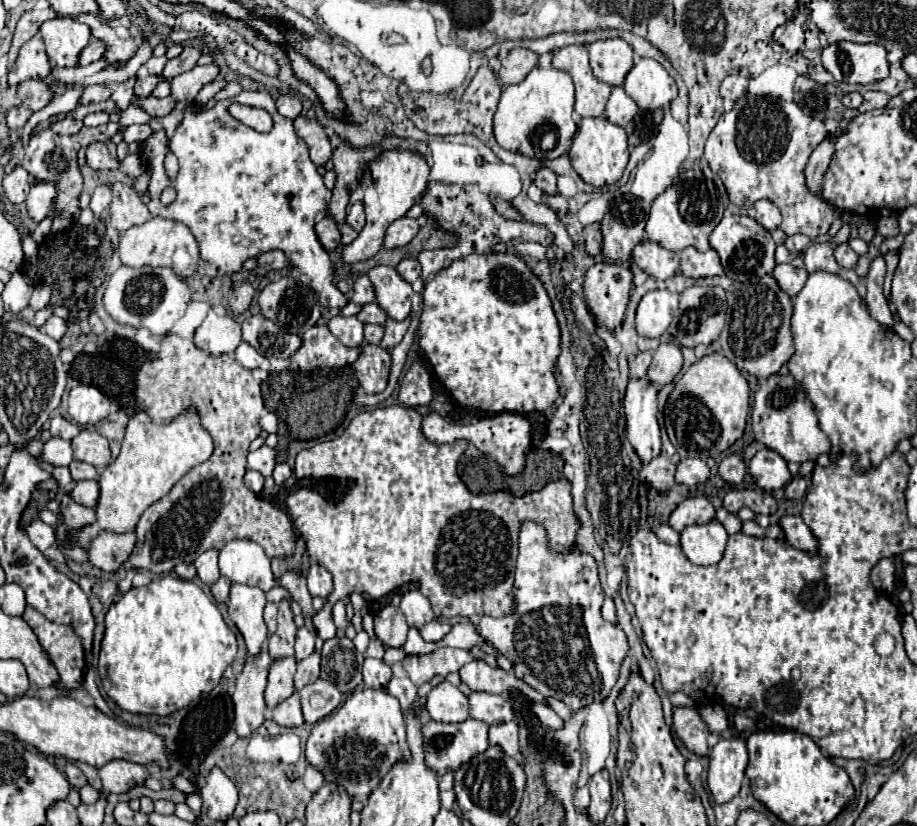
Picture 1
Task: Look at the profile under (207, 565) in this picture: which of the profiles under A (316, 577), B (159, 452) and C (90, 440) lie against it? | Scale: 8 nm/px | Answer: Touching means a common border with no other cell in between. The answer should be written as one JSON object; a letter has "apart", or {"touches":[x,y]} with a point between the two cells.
{"A":"apart","B":"apart","C":"apart"}

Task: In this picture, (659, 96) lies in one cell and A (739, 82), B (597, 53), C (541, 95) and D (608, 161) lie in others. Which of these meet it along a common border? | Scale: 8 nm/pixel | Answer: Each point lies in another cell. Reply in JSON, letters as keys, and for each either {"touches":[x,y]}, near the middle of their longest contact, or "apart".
{"A":"apart","B":{"touches":[628,71]},"C":"apart","D":"apart"}

